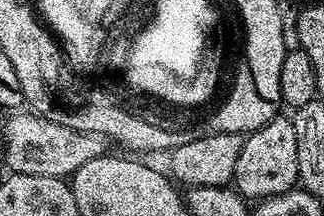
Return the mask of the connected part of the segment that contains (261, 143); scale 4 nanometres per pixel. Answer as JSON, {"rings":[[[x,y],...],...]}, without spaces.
{"rings":[[[278,116],[245,138],[243,152],[239,152],[239,161],[235,163],[232,185],[242,198],[260,200],[294,189],[299,182],[298,172],[299,148],[295,148],[292,117]]]}

